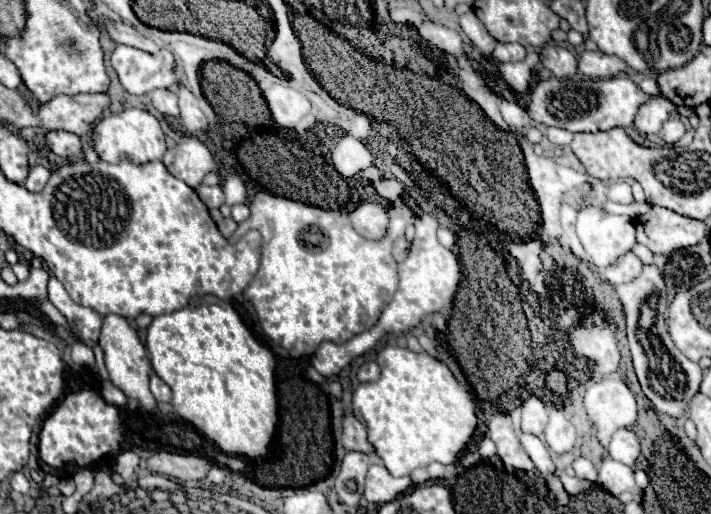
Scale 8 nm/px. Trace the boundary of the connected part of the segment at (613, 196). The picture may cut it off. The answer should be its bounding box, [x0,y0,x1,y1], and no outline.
[609,184,633,202]

